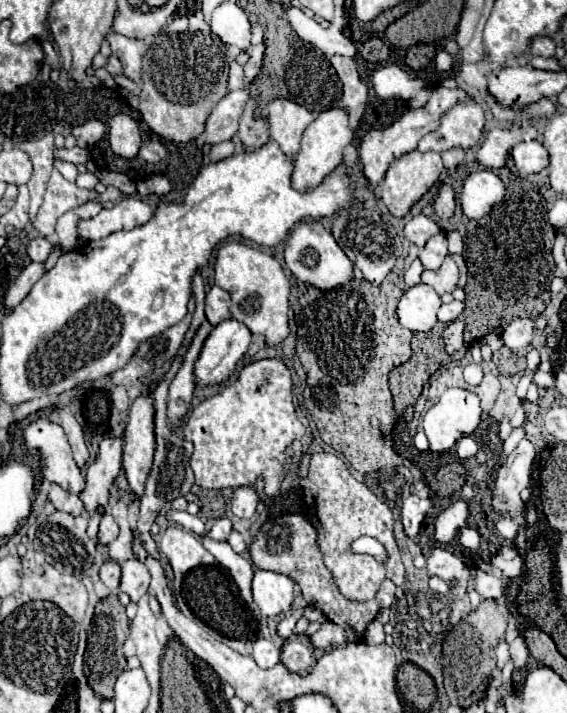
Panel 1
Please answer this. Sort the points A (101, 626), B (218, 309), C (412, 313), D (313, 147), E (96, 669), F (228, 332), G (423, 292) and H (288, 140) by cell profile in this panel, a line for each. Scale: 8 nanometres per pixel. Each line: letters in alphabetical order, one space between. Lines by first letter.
A E
B
C G
D
F
H

